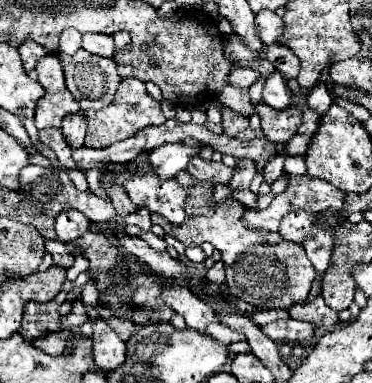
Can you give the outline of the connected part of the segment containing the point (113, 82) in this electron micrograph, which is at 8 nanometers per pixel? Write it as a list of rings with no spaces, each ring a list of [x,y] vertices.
[[[78,49],[72,57],[58,53],[58,59],[62,61],[66,87],[80,103],[82,111],[110,105],[120,83],[116,63],[112,59],[92,55],[84,49]]]

